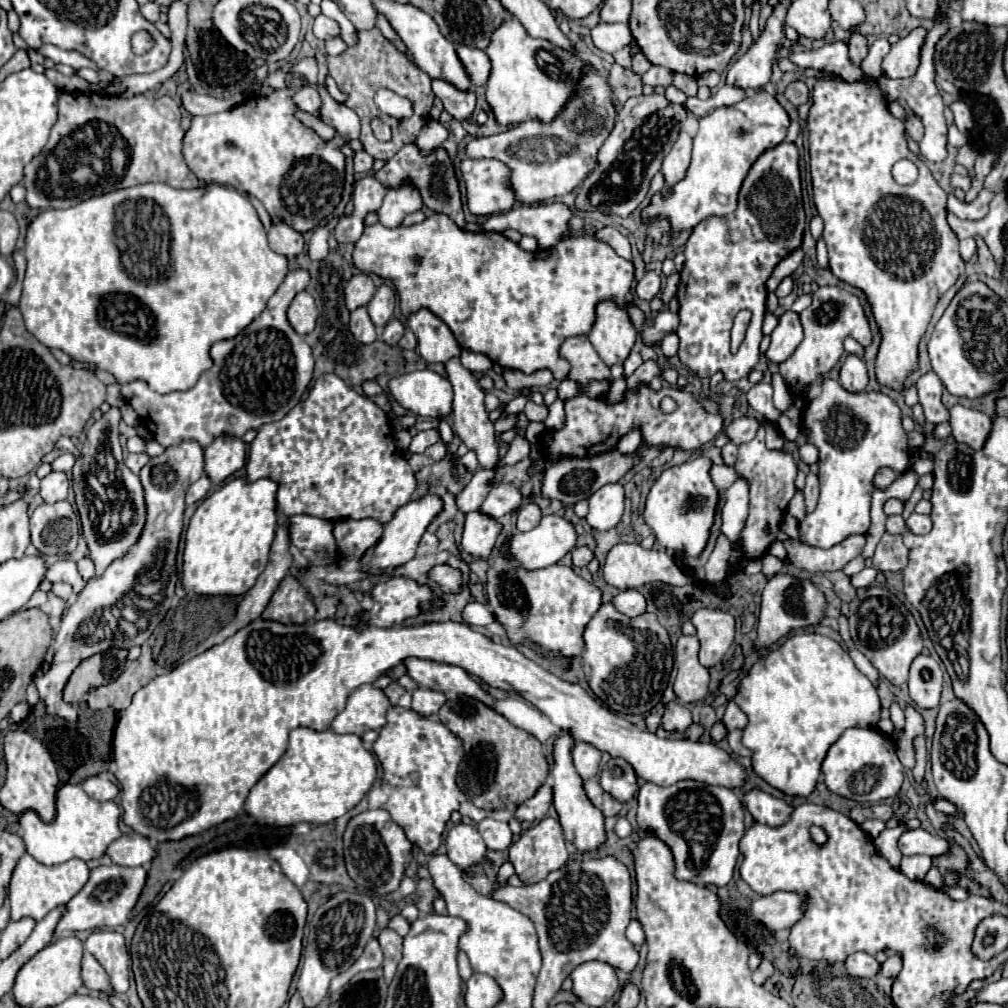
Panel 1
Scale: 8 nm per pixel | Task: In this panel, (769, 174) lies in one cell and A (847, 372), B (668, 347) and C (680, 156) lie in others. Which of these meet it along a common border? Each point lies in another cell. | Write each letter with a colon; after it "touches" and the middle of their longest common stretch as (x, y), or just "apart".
A: apart
B: touches (679, 341)
C: apart

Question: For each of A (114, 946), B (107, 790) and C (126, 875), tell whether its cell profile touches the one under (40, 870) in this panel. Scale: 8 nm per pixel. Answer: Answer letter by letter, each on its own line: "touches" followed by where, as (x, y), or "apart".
A: apart
B: apart
C: touches (80, 888)

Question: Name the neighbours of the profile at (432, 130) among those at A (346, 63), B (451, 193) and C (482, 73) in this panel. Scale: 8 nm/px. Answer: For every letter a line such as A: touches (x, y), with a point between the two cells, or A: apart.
A: touches (420, 130)
B: touches (422, 151)
C: apart

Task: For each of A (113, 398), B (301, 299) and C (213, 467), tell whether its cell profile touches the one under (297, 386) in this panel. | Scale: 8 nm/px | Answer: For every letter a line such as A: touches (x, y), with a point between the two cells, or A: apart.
A: touches (121, 394)
B: touches (287, 317)
C: touches (222, 435)

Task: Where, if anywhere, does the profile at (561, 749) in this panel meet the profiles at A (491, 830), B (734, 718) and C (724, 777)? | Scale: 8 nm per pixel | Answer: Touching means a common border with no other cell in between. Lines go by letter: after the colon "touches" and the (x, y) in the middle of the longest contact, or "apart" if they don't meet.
A: apart
B: apart
C: touches (569, 734)

